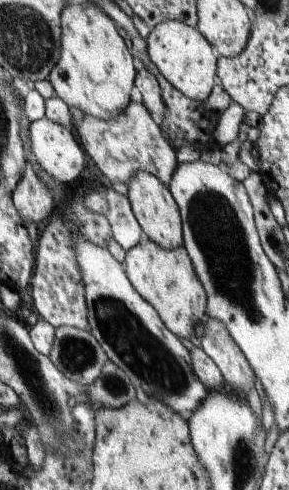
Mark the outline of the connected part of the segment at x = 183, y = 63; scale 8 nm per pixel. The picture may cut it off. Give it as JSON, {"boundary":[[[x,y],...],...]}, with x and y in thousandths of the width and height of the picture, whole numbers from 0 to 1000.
{"boundary":[[[612,41],[557,45],[529,61],[519,61],[505,82],[505,106],[519,124],[529,127],[557,151],[626,184],[626,192],[644,192],[682,208],[706,208],[723,200],[744,163],[751,163],[751,114],[737,110],[737,94],[685,63],[678,55],[661,55],[651,47]]]}

